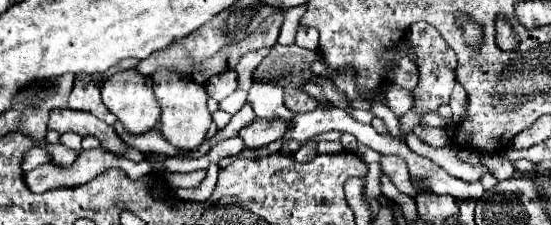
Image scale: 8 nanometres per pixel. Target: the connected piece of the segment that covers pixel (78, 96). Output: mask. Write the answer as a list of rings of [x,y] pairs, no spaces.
[[[77,75],[75,77],[75,87],[69,95],[69,109],[79,109],[79,111],[89,111],[101,121],[113,125],[117,117],[107,111],[105,103],[101,101],[99,95],[99,85],[101,85],[103,75]]]

